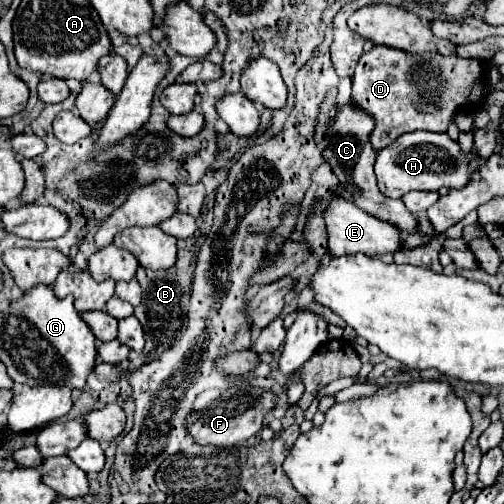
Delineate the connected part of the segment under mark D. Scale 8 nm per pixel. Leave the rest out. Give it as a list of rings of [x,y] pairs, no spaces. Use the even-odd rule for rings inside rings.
[[[375,45],[371,51],[363,53],[355,75],[353,75],[353,103],[359,109],[365,109],[369,115],[375,117],[375,131],[371,133],[371,145],[375,149],[383,149],[389,143],[393,143],[399,135],[407,133],[407,131],[417,131],[417,129],[425,129],[425,131],[447,131],[447,125],[451,121],[451,117],[461,111],[461,109],[469,109],[469,95],[475,83],[483,81],[485,75],[485,67],[481,65],[479,59],[467,59],[467,57],[459,57],[459,55],[431,55],[427,57],[427,53],[405,53],[393,47],[385,47],[385,45]],[[415,103],[437,103],[439,111],[431,113],[431,115],[423,115],[417,113],[413,109]]]

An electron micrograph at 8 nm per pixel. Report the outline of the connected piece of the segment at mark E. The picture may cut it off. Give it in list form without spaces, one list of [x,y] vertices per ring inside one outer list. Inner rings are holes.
[[[333,195],[327,209],[325,209],[325,225],[329,233],[329,249],[331,257],[341,257],[341,255],[353,255],[353,253],[363,253],[367,257],[381,257],[387,253],[395,253],[401,247],[399,241],[399,231],[391,227],[391,223],[379,223],[373,215],[367,215],[359,207],[355,207],[351,201],[345,197]]]

